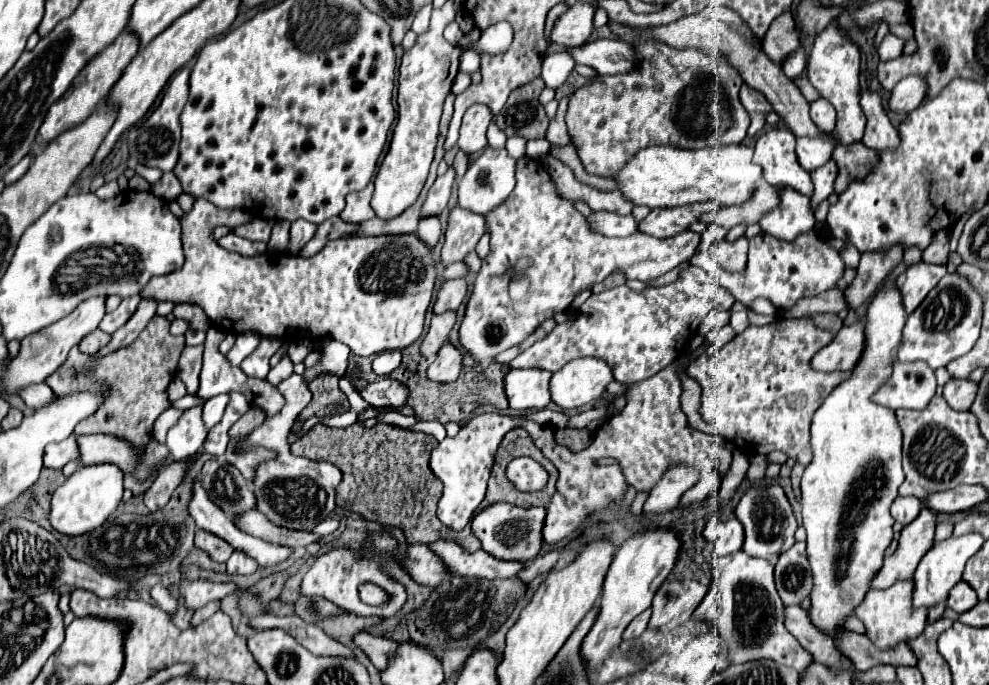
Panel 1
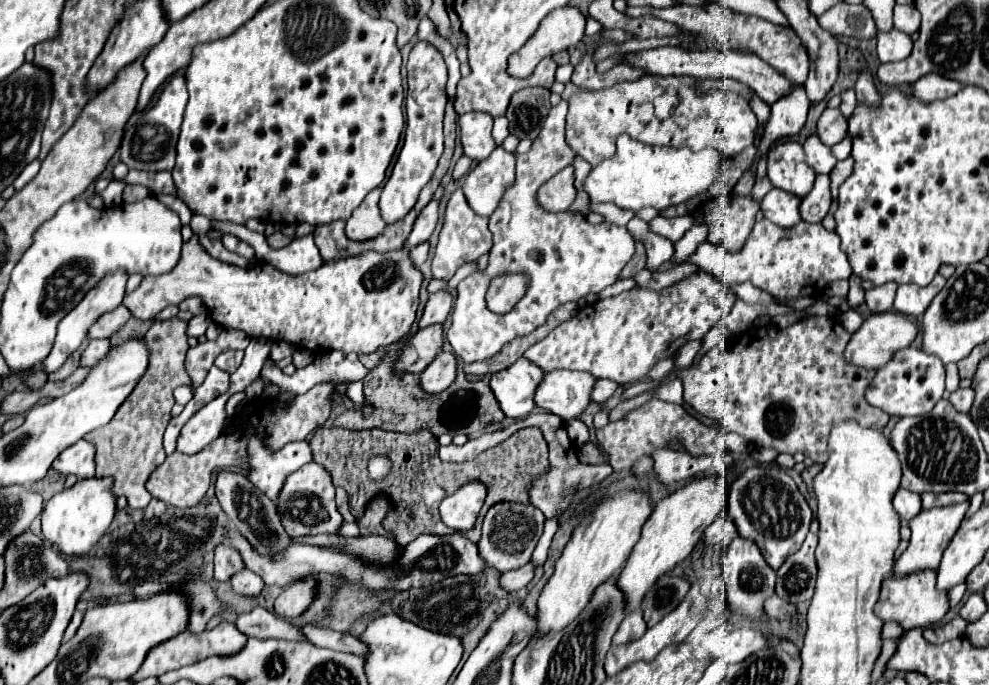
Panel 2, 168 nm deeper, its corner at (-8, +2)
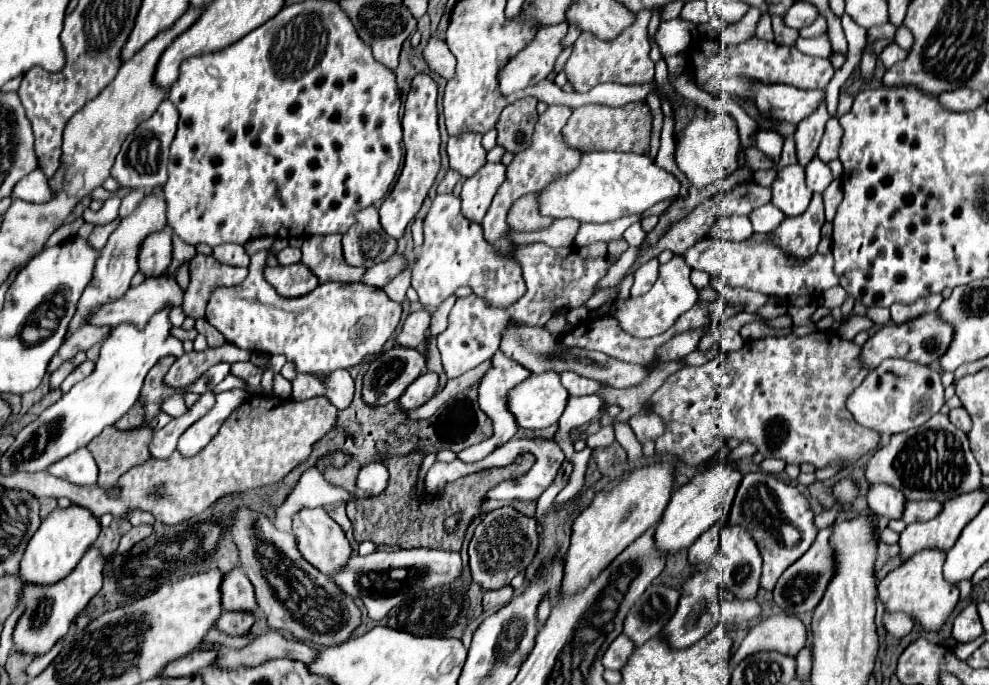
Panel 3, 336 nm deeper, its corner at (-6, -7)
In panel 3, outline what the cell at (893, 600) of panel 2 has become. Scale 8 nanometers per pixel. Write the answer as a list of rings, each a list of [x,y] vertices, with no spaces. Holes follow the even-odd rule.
[[[922,550],[906,560],[900,568],[892,570],[884,580],[878,582],[878,594],[888,612],[904,612],[920,622],[926,630],[940,630],[950,612],[958,602],[958,586],[950,584],[942,576],[946,552],[940,550]]]

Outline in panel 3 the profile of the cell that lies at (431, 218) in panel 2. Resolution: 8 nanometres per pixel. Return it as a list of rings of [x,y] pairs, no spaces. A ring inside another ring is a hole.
[[[394,254],[388,262],[382,262],[378,266],[372,266],[364,272],[364,276],[360,278],[360,284],[366,284],[366,286],[374,286],[374,288],[382,288],[386,286],[396,274],[402,272],[406,260],[398,254]]]

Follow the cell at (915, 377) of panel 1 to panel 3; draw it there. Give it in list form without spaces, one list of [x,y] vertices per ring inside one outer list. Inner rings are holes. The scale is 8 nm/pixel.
[[[888,358],[878,368],[872,368],[870,374],[864,378],[864,382],[846,400],[846,408],[850,410],[850,414],[854,416],[854,420],[860,426],[872,428],[872,430],[876,430],[880,434],[888,434],[888,436],[898,434],[898,432],[906,432],[906,430],[916,428],[916,426],[922,426],[942,406],[944,406],[944,386],[940,382],[940,374],[936,370],[932,370],[930,366],[920,366],[916,362],[908,362],[902,358]]]

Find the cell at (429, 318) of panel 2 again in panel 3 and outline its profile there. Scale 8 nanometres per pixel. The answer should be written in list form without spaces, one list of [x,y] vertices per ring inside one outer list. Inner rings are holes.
[[[426,310],[412,312],[402,326],[402,332],[396,336],[394,344],[402,348],[418,348],[424,342],[424,334],[428,332],[428,318],[430,314]]]

